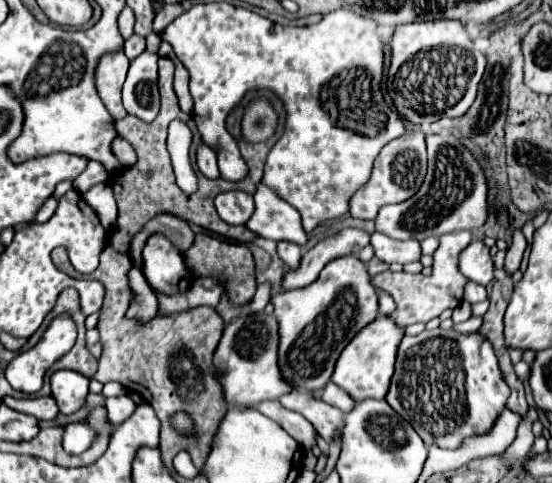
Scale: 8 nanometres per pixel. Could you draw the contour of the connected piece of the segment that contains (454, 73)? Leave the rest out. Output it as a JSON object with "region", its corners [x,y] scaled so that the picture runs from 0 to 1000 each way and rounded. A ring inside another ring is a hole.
{"region":[[[812,39],[779,48],[793,52],[786,68],[772,68],[772,48],[739,48],[721,56],[707,81],[703,197],[717,230],[750,259],[837,242],[862,201],[880,139],[880,118],[859,101],[837,48]],[[844,193],[851,193],[851,201],[844,201]],[[837,201],[844,201],[844,209],[837,209]]]}

